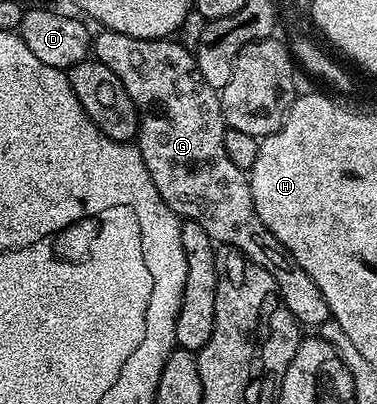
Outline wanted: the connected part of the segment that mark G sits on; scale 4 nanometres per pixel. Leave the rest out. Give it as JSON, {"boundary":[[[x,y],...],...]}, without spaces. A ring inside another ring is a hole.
{"boundary":[[[102,28],[100,32],[98,37],[96,34],[92,38],[92,56],[119,78],[119,83],[123,83],[127,95],[131,95],[135,103],[138,119],[135,144],[141,150],[143,163],[147,163],[147,171],[151,175],[151,183],[155,183],[155,191],[159,191],[163,203],[167,203],[167,207],[171,207],[171,211],[178,217],[199,223],[199,227],[207,231],[213,242],[235,247],[247,255],[247,259],[259,263],[259,267],[263,267],[263,271],[275,279],[281,299],[298,325],[320,327],[330,320],[327,299],[323,299],[323,291],[315,287],[315,279],[311,279],[311,275],[307,275],[307,271],[295,263],[283,243],[279,243],[279,239],[267,231],[263,219],[259,219],[246,170],[235,167],[235,163],[227,159],[227,151],[223,147],[227,126],[221,110],[221,98],[218,90],[211,88],[207,79],[199,75],[196,56],[190,50],[188,53],[177,39],[139,39],[107,28]]]}

